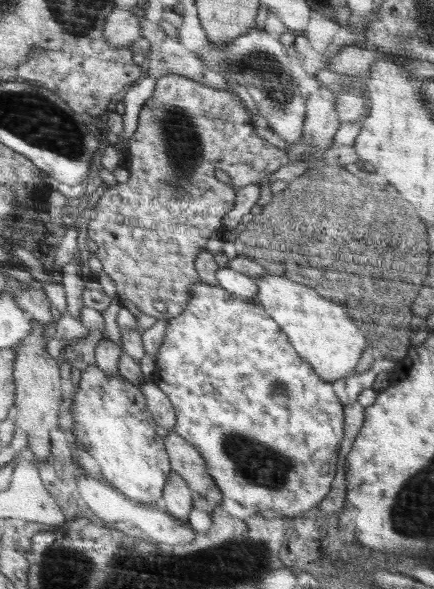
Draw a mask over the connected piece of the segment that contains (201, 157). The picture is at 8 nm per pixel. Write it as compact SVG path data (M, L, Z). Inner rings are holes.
M165 75L157 79L153 94L143 103L138 116L138 125L135 132L128 140L128 154L130 154L129 163L129 181L123 184L117 184L109 187L99 197L99 201L95 205L93 216L88 222L88 226L83 230L83 238L91 238L97 244L97 251L94 255L101 261L103 270L109 274L109 278L115 282L117 288L116 294L119 299L129 300L135 306L149 316L154 316L157 320L169 320L179 316L187 308L188 303L192 300L192 288L199 282L202 282L200 275L197 274L195 262L200 252L206 250L207 241L217 230L225 230L223 226L224 217L227 216L236 204L237 192L248 185L261 183L271 173L284 168L287 165L287 154L277 150L275 145L271 146L269 142L265 142L263 138L259 138L251 126L251 116L247 114L245 106L241 104L241 100L235 96L233 90L217 90L215 87L205 86L204 83L197 82L195 79L187 78L181 75ZM217 170L223 170L229 176L229 184L221 182L215 177ZM155 302L163 302L165 304L165 312L159 312L153 304Z

